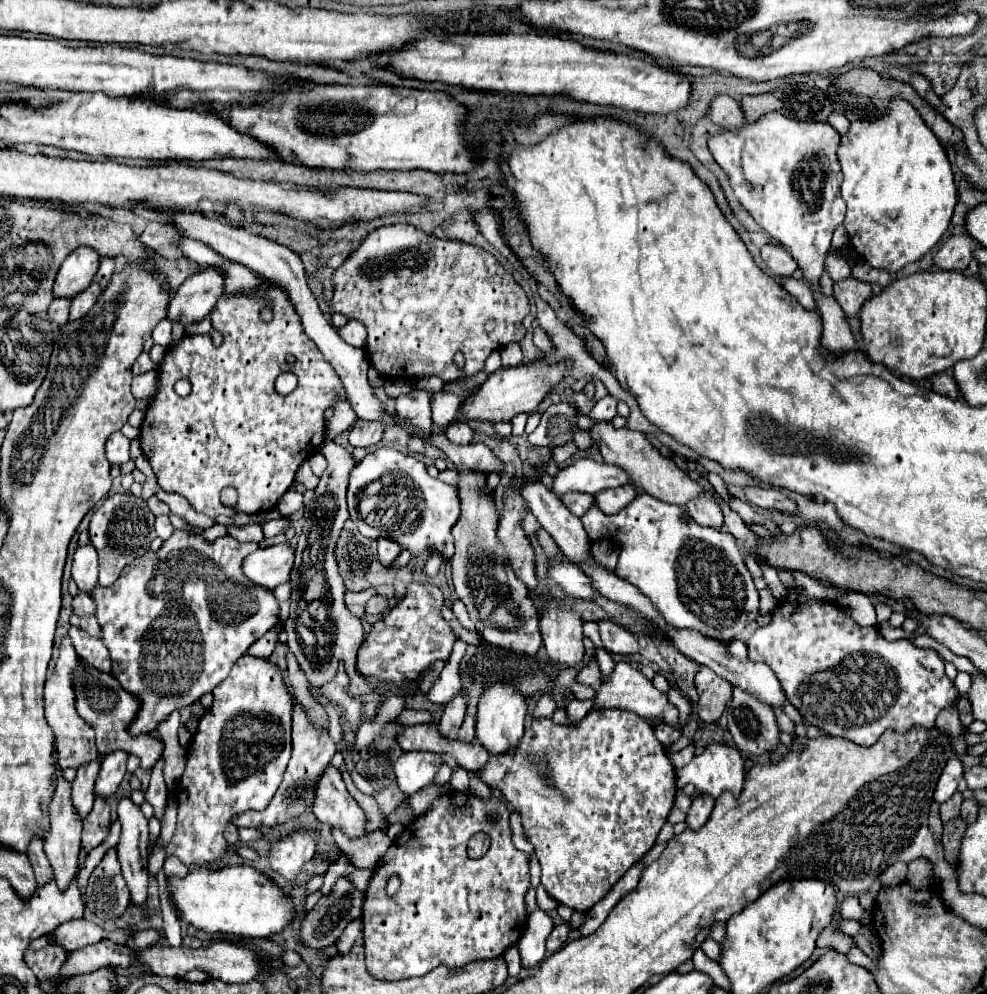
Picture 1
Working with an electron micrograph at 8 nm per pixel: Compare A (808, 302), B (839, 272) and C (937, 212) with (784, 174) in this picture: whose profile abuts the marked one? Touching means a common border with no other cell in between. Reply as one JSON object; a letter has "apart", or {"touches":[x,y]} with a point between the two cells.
{"A":{"touches":[809,281]},"B":{"touches":[824,262]},"C":{"touches":[841,181]}}

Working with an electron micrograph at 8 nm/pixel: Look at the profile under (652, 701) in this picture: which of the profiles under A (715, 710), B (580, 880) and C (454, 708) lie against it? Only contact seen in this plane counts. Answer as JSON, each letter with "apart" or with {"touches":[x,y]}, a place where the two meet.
{"A":"apart","B":{"touches":[623,710]},"C":"apart"}

